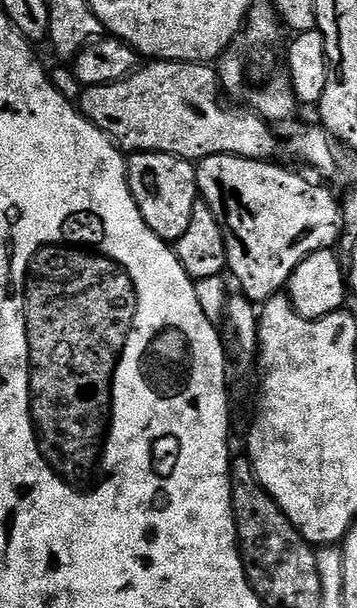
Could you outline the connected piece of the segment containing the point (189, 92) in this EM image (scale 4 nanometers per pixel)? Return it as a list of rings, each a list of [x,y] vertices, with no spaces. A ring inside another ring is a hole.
[[[153,59],[134,69],[121,81],[88,86],[79,98],[79,108],[90,123],[98,125],[126,154],[170,153],[194,163],[211,155],[228,153],[236,157],[249,157],[252,161],[276,158],[277,137],[273,134],[274,126],[248,108],[238,113],[233,109],[225,110],[217,93],[219,78],[212,64]]]

